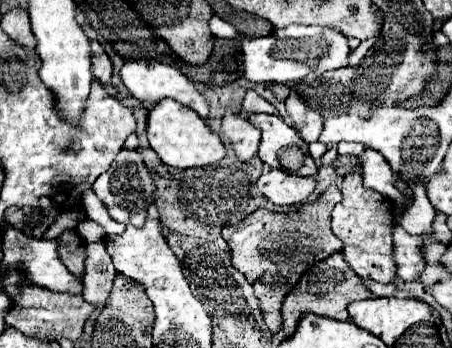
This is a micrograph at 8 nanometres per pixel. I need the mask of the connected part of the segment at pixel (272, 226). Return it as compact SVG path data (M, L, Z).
M329 187L317 201L301 205L297 211L279 213L269 209L257 209L237 225L223 229L223 239L233 253L233 267L241 271L253 285L255 295L261 301L263 319L267 327L281 331L281 303L287 293L297 285L301 275L317 261L327 259L343 249L343 241L331 231L331 211L343 199L337 187Z

